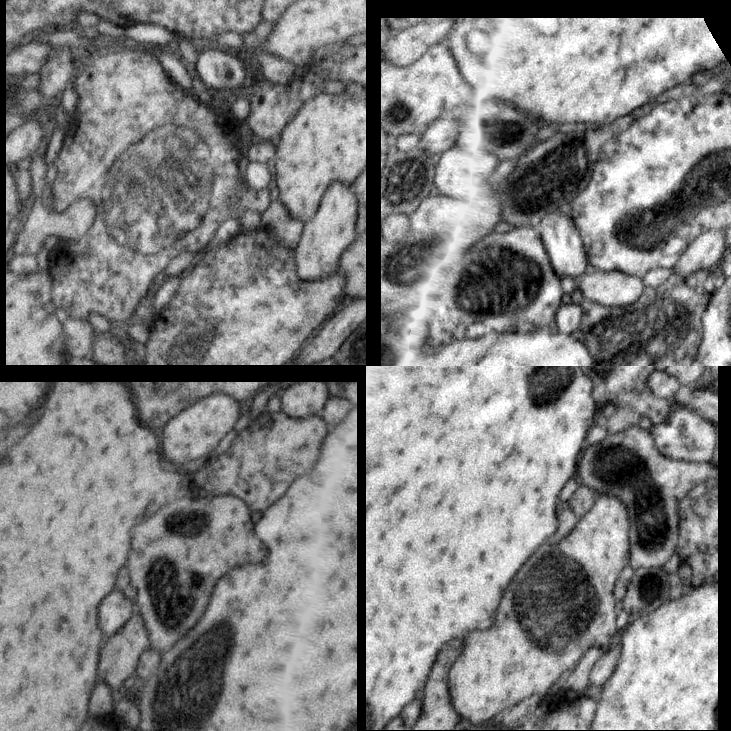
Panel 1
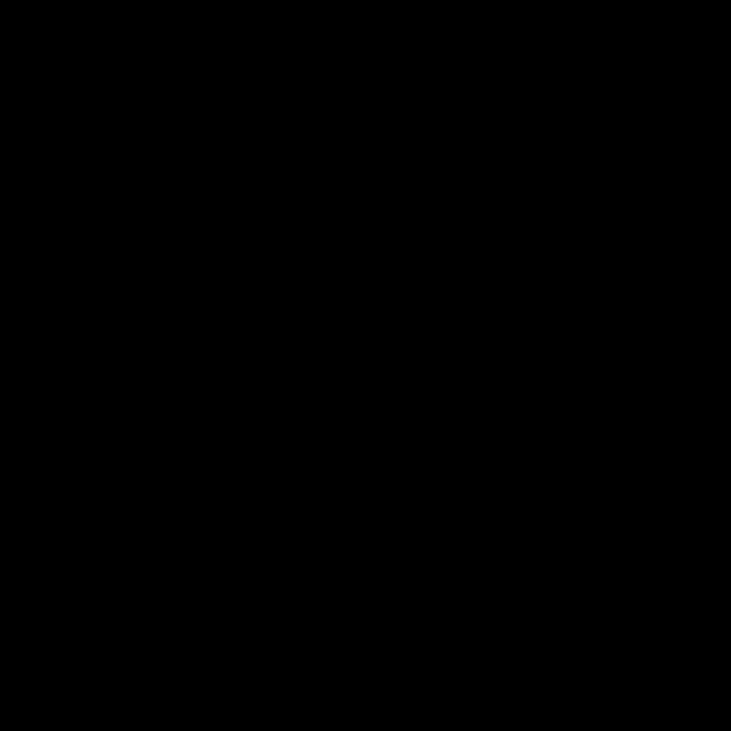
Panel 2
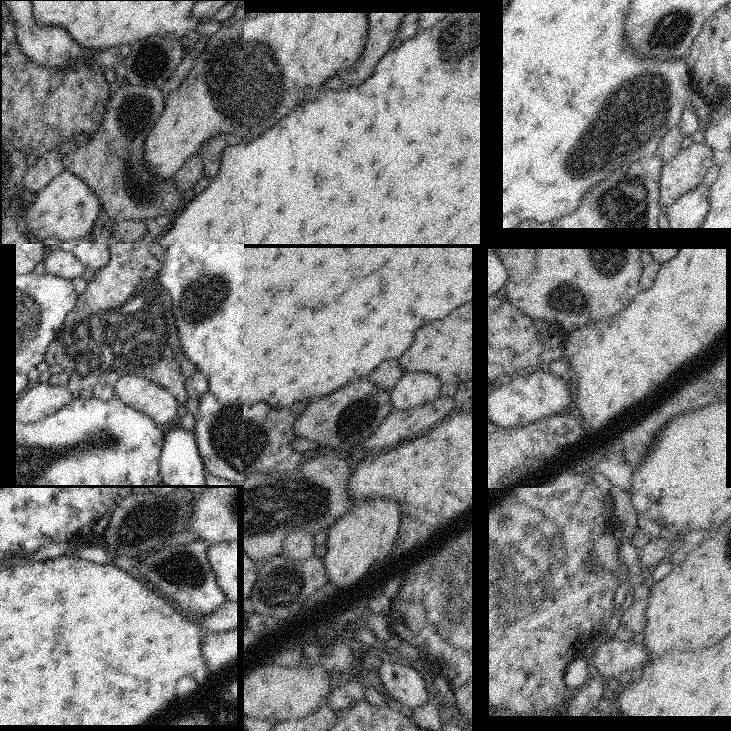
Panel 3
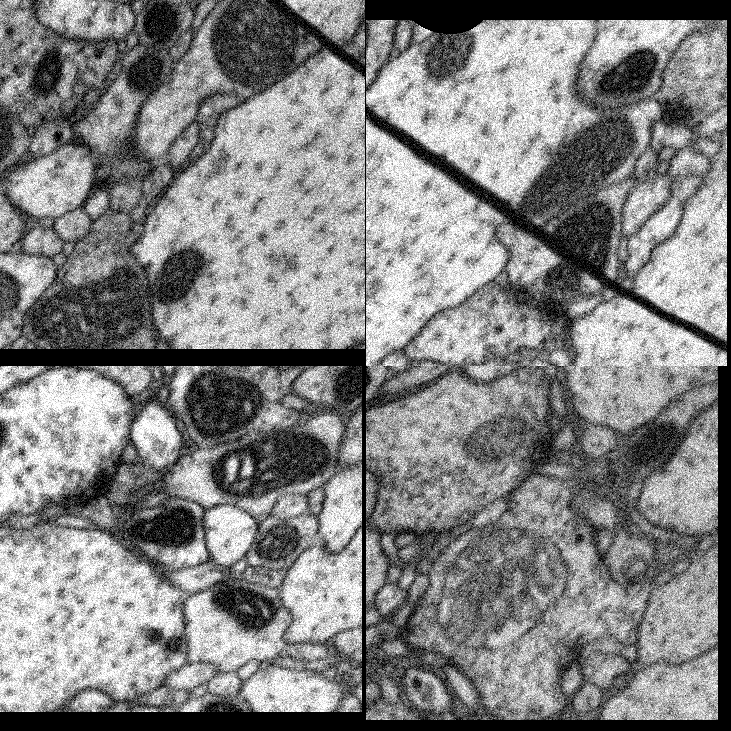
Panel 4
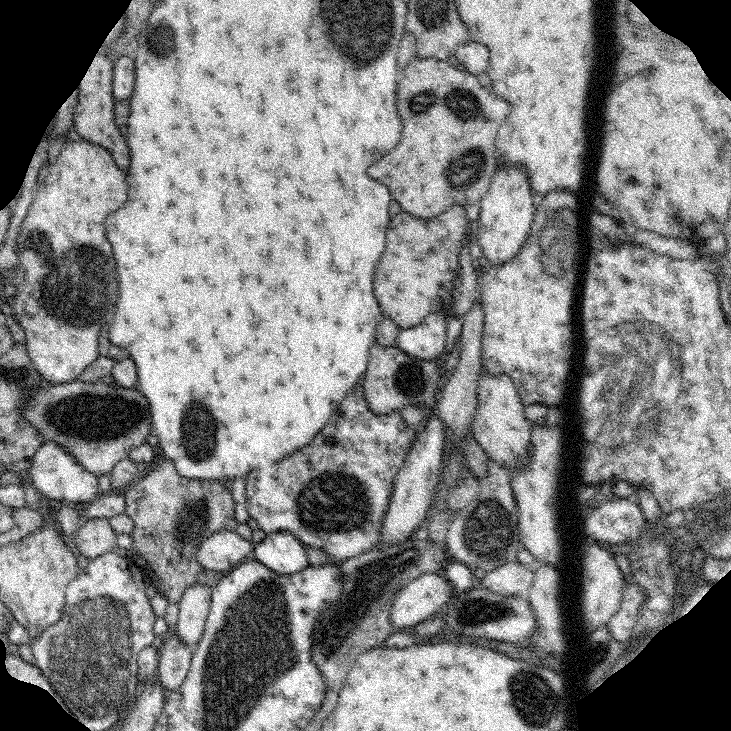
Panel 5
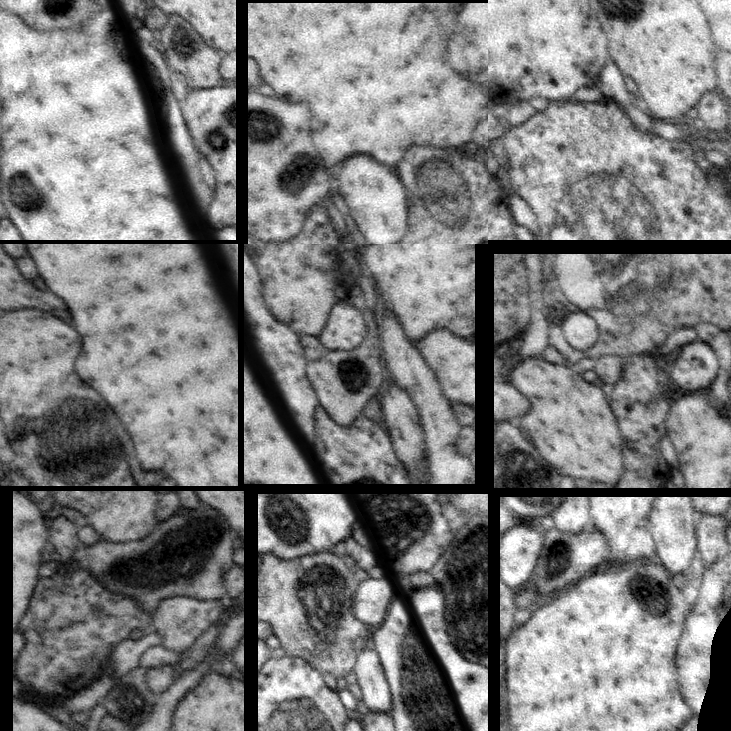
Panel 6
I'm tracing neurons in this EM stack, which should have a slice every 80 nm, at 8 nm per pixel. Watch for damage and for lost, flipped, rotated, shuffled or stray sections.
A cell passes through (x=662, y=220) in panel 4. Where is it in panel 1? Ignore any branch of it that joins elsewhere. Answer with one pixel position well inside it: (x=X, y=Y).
(x=113, y=610)

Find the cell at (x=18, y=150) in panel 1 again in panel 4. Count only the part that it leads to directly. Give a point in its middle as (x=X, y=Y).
(x=602, y=670)

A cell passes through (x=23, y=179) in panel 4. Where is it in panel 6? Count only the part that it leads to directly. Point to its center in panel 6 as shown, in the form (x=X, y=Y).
(x=181, y=621)

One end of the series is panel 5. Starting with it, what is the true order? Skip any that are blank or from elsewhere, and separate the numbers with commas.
5, 6, 1, 3, 4

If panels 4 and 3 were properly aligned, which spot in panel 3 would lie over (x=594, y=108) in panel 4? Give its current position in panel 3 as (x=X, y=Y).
(x=626, y=72)

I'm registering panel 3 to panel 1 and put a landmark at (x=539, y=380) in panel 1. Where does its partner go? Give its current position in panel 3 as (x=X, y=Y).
(x=217, y=299)

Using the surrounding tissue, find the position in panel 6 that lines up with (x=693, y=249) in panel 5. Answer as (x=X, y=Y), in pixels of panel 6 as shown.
(x=590, y=89)

